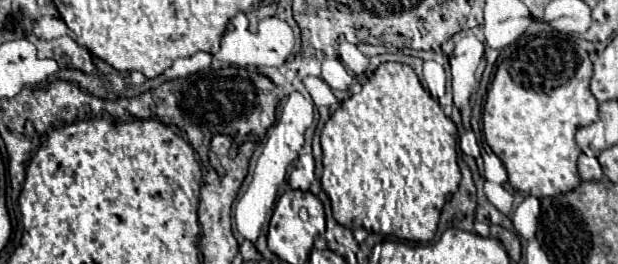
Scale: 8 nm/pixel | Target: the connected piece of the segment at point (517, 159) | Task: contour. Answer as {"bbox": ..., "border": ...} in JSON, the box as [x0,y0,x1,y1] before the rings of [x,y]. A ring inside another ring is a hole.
{"bbox":[483,37,599,199],"border":[[[533,37],[499,63],[483,107],[483,135],[493,153],[503,161],[513,189],[541,199],[567,193],[581,183],[577,173],[577,157],[581,155],[581,149],[575,143],[575,131],[599,119],[599,103],[589,91],[591,75],[593,65],[587,51],[571,41],[571,37]]]}

